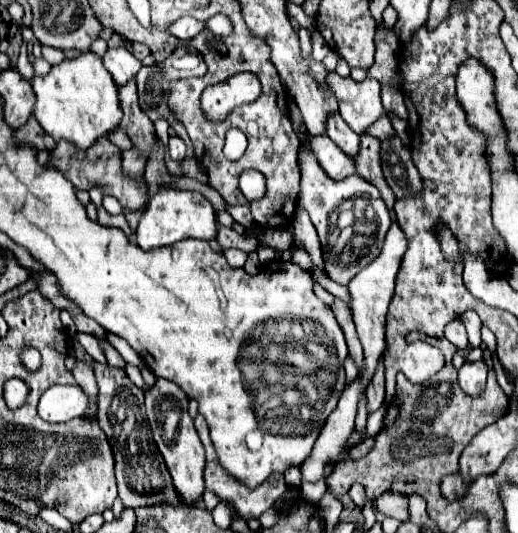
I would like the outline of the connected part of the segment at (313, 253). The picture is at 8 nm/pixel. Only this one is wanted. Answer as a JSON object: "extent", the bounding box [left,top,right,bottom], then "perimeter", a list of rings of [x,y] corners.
{"extent":[293,209,323,271],"perimeter":[[[297,209],[297,219],[293,221],[293,227],[295,227],[295,239],[305,245],[315,267],[319,267],[323,271],[323,255],[321,255],[323,249],[321,249],[321,243],[319,243],[317,231],[311,225],[311,219],[303,209]]]}

